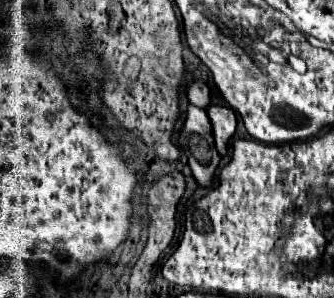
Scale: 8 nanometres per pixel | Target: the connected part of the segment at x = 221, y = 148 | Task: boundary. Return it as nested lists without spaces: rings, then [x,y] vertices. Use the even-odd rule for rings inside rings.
[[[209,104],[205,112],[209,114],[209,120],[211,120],[211,126],[213,126],[213,138],[215,138],[217,152],[225,154],[227,152],[227,142],[235,134],[235,126],[237,126],[235,112],[227,106],[219,108],[215,104]]]

